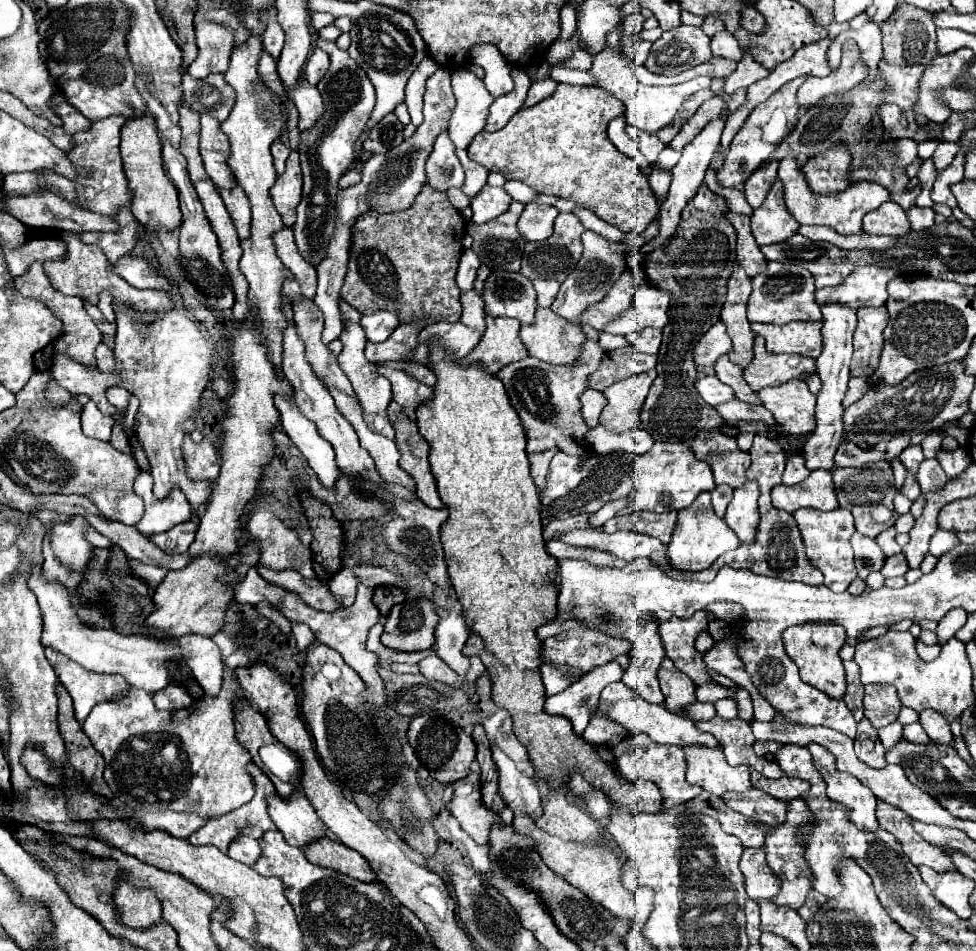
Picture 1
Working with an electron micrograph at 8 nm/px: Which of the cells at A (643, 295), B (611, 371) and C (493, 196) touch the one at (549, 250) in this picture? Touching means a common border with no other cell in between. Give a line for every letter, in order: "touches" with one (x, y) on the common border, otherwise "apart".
A: apart
B: apart
C: apart

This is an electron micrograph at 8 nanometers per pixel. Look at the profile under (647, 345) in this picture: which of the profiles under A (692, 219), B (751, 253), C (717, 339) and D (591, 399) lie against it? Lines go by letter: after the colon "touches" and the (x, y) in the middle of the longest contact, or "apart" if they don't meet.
A: touches (661, 341)
B: apart
C: apart
D: apart

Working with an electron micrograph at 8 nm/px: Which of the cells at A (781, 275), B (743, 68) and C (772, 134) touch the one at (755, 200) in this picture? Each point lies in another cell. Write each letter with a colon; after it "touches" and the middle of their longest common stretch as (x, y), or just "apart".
A: apart
B: apart
C: touches (752, 174)

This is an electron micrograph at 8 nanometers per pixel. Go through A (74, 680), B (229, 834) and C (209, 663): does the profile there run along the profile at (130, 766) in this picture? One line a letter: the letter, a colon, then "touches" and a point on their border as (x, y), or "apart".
A: touches (94, 706)
B: touches (247, 801)
C: touches (219, 691)

